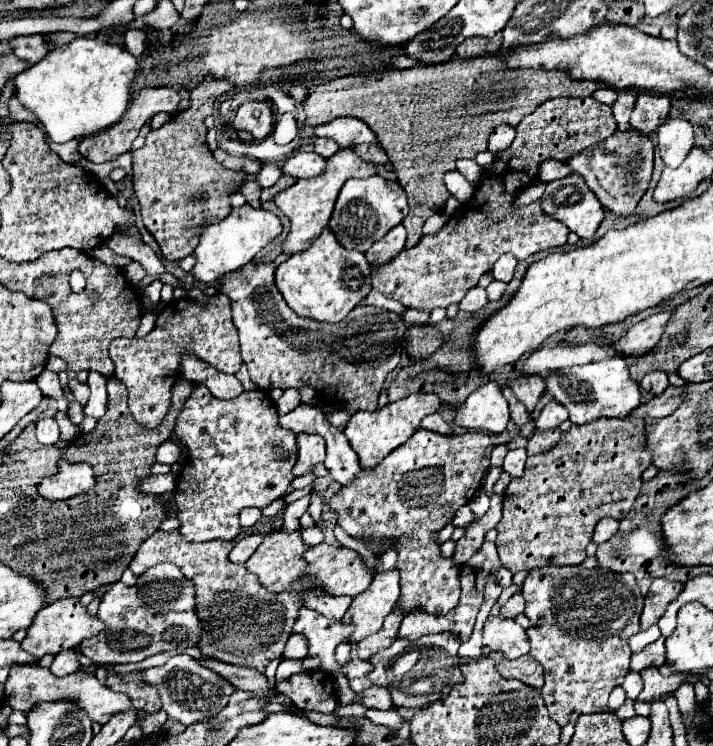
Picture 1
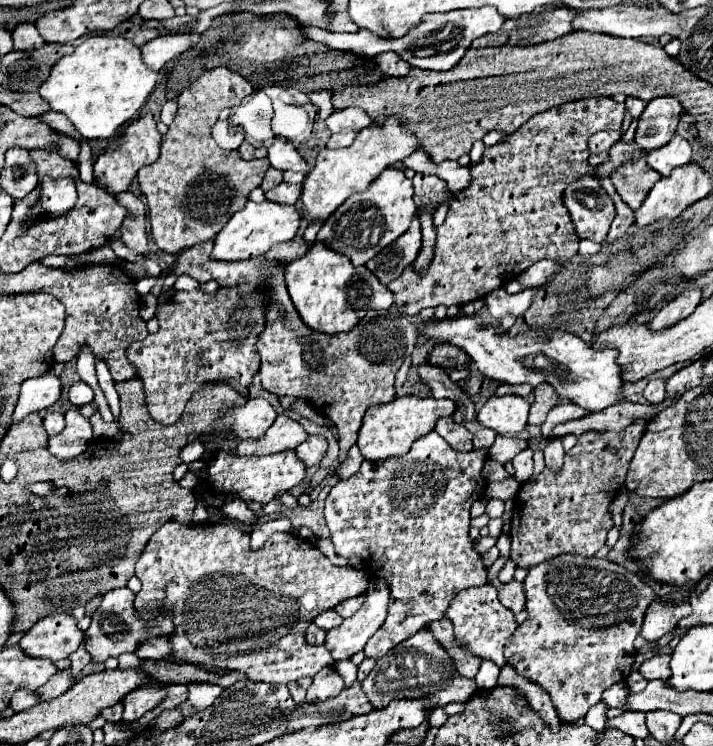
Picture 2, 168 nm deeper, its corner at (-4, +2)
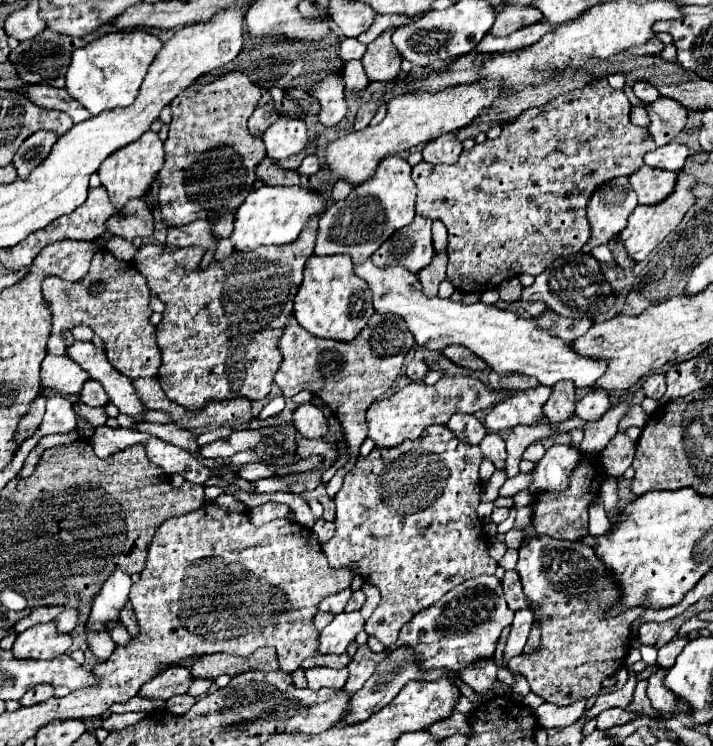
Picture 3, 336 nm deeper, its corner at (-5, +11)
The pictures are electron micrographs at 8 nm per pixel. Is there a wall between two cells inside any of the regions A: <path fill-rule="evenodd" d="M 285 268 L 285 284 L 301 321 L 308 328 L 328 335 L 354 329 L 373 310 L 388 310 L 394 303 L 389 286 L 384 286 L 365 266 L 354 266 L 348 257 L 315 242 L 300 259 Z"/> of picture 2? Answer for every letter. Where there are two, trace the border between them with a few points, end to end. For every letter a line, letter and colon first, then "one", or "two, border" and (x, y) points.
A: one

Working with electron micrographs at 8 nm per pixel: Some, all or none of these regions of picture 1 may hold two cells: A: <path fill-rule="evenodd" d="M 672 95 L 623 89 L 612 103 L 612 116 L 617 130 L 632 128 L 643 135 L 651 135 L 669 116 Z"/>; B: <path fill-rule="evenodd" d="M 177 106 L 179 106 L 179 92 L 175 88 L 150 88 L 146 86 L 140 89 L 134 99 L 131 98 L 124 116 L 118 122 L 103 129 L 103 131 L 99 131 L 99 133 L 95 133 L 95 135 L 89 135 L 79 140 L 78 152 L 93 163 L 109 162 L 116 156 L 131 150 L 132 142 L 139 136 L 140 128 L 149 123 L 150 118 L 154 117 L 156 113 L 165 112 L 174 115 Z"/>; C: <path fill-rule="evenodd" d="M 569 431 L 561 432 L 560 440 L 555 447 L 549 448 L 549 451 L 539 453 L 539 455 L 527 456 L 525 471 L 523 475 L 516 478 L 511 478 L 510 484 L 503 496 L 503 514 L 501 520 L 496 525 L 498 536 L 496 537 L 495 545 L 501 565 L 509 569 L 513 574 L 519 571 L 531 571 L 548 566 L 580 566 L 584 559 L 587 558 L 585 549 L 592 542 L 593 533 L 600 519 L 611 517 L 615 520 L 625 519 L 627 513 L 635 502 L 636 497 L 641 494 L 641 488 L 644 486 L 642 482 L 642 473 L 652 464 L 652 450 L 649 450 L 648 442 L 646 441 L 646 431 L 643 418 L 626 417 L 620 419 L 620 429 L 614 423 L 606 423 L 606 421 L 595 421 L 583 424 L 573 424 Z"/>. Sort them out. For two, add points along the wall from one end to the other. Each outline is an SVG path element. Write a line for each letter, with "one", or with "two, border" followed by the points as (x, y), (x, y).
A: two, border (637, 91), (628, 120), (628, 124), (631, 127)
B: one
C: one

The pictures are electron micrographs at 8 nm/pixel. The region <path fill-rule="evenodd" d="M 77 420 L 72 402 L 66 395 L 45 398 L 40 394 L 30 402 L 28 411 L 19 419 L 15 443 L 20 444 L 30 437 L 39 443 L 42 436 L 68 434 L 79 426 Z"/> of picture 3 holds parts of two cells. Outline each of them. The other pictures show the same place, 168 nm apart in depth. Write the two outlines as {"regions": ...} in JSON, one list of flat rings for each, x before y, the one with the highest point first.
{"regions":[[[40,394,30,402,28,411,19,419,15,443,20,444,37,433,39,426,42,424,42,418,45,415,47,400,48,398]],[[66,395,51,396,46,403,42,424,32,438,39,443,42,436,68,434,79,426,77,420,78,417,72,408,72,402,66,398]]]}

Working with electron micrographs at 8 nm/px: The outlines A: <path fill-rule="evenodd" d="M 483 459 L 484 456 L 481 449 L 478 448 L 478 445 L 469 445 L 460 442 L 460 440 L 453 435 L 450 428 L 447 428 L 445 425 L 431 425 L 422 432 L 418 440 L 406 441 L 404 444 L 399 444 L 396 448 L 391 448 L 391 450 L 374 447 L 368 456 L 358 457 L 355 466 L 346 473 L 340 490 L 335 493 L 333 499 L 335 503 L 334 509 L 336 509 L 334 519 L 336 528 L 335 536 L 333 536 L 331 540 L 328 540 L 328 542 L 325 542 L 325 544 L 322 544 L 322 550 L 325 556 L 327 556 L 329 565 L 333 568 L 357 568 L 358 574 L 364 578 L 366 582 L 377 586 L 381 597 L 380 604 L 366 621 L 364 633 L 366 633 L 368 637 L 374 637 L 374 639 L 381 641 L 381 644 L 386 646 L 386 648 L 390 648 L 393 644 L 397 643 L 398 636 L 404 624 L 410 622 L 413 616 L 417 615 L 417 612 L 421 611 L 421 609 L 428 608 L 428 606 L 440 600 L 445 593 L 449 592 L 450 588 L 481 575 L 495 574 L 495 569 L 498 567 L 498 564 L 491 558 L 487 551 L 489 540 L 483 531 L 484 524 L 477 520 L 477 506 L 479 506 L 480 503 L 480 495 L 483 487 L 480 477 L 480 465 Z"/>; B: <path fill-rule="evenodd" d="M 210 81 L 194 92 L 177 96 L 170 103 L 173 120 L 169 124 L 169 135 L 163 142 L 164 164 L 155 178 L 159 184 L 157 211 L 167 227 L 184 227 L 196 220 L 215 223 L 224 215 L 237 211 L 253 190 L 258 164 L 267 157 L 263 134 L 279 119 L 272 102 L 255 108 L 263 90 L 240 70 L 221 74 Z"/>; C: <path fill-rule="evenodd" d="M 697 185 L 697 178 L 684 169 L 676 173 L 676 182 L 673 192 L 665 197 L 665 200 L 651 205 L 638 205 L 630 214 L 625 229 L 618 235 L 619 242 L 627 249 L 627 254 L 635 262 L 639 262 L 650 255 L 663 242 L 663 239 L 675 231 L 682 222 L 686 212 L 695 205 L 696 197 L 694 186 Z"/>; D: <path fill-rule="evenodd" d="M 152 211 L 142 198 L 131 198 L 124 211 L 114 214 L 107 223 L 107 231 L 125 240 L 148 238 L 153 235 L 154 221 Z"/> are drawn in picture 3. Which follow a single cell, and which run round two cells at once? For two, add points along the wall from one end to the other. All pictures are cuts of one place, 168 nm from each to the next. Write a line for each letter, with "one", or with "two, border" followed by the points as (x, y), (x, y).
A: one
B: two, border (256, 108), (247, 118), (247, 130), (251, 135), (261, 139)
C: one
D: one

